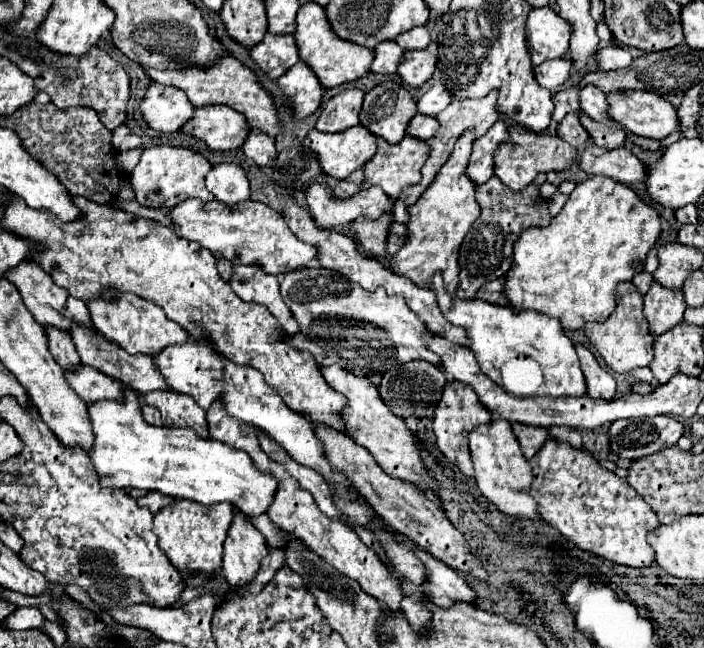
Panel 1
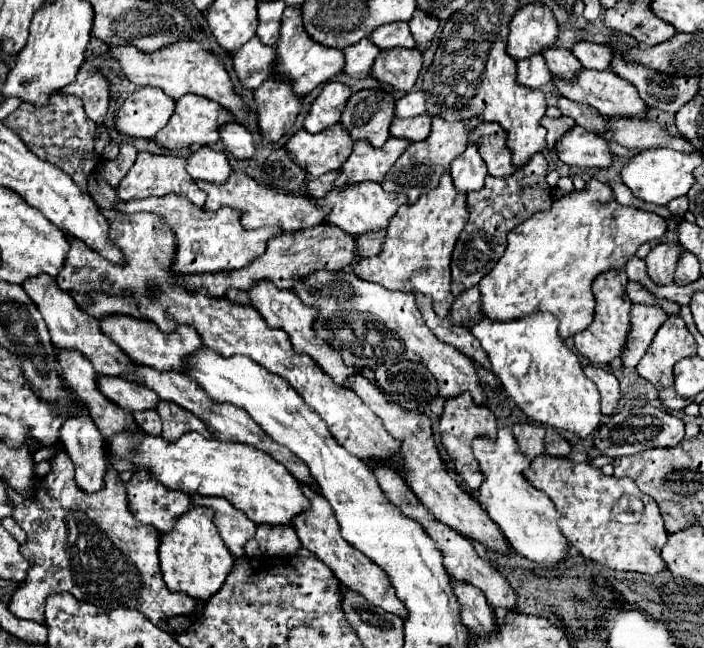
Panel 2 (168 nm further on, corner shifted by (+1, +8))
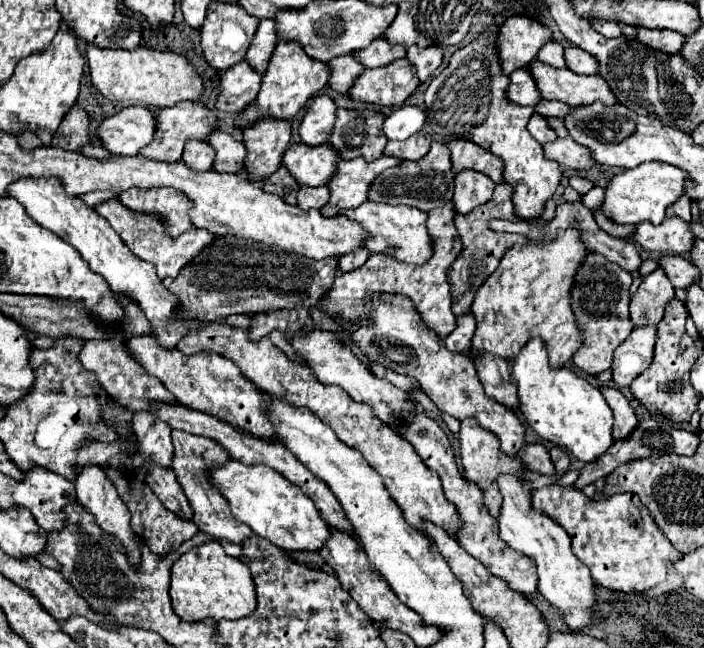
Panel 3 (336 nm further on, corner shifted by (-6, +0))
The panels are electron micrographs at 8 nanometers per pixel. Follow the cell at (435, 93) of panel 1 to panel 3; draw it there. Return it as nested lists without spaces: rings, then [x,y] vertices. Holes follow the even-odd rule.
[[[400,106],[384,120],[384,136],[388,140],[406,140],[424,126],[424,112],[416,106]]]

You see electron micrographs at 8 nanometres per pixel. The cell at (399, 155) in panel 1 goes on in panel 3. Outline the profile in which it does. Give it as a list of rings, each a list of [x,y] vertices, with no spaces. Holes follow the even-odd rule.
[[[380,156],[374,162],[366,162],[362,158],[354,160],[340,160],[332,180],[328,182],[330,200],[320,208],[322,216],[338,216],[342,210],[358,208],[368,194],[372,180],[386,168],[400,164],[398,158]]]

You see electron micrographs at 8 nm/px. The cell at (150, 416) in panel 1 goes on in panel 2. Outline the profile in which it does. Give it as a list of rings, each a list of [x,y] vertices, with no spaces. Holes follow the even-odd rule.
[[[149,408],[145,412],[133,412],[133,418],[141,430],[145,430],[149,434],[161,434],[161,418],[159,418],[157,410]]]

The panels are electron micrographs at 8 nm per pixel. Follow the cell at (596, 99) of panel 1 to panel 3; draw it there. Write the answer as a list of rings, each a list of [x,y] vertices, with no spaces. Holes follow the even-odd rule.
[[[550,40],[550,44],[544,44],[544,48],[540,48],[538,52],[538,60],[542,60],[544,64],[556,66],[556,68],[564,68],[564,48],[556,42]]]

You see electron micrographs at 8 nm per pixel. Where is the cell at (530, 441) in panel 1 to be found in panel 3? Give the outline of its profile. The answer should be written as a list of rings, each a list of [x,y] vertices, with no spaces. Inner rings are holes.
[[[526,444],[518,454],[516,454],[526,470],[532,470],[532,472],[538,472],[538,474],[554,474],[554,464],[550,462],[550,456],[548,456],[548,450],[542,446],[542,444]]]

